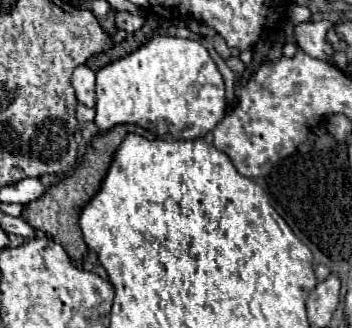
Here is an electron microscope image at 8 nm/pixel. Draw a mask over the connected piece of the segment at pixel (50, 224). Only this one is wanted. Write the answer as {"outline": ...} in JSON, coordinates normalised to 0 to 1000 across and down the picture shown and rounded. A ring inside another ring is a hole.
{"outline":[[[344,378],[344,384],[315,390],[315,396],[298,402],[298,409],[276,409],[270,421],[287,421],[287,451],[281,451],[281,463],[276,463],[264,445],[247,445],[247,463],[241,463],[236,488],[230,488],[224,512],[219,512],[202,537],[190,537],[190,543],[168,549],[162,561],[151,561],[151,567],[134,579],[134,591],[122,591],[116,604],[105,604],[99,616],[82,616],[82,622],[65,634],[65,665],[71,665],[99,701],[134,713],[134,720],[151,726],[162,744],[185,750],[185,762],[190,762],[190,774],[196,774],[196,787],[202,787],[202,799],[207,799],[213,811],[230,811],[230,805],[236,805],[236,787],[241,787],[241,774],[247,774],[247,744],[241,744],[241,732],[236,732],[230,695],[224,695],[230,640],[236,640],[236,628],[276,591],[276,579],[281,579],[281,567],[287,567],[287,555],[293,555],[304,518],[310,518],[310,500],[315,500],[315,488],[321,488],[321,470],[332,463],[338,439],[349,433],[349,421],[355,421],[366,402],[401,409],[401,415],[412,415],[412,421],[440,421],[429,402],[418,402],[418,396],[406,396],[406,390],[384,384],[384,378],[372,378],[372,384],[366,384],[366,378]]]}

